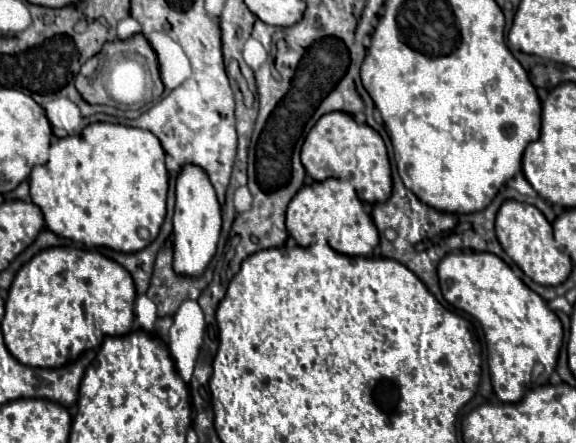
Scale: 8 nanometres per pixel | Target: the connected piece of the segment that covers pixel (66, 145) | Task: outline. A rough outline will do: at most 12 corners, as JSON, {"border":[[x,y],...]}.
{"border":[[97,122],[29,178],[63,238],[135,252],[165,220],[165,150]]}

